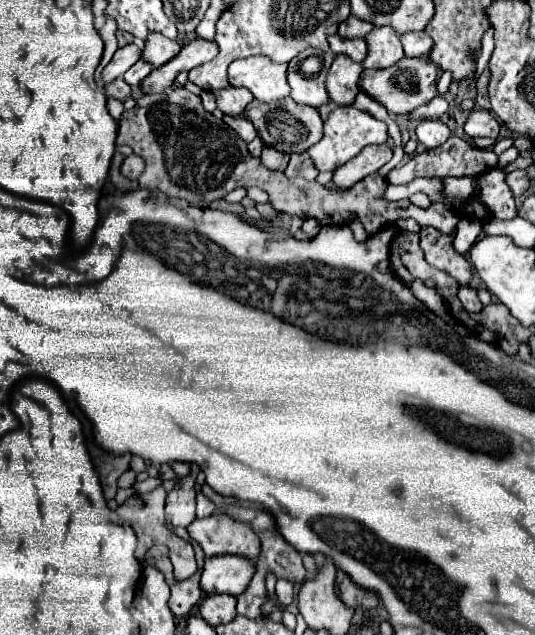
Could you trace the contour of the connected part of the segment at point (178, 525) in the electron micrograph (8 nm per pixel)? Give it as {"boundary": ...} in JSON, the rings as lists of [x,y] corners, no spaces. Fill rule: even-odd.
{"boundary":[[[191,463],[191,473],[175,483],[175,487],[167,495],[165,519],[167,525],[183,539],[191,541],[187,533],[187,525],[195,521],[195,479],[199,473],[199,465]]]}

